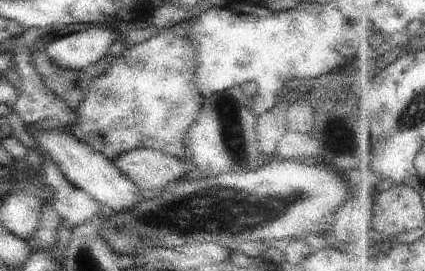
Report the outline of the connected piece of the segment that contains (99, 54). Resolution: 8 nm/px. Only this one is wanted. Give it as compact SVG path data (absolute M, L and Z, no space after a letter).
M92 27L86 31L71 33L46 42L46 53L57 67L62 69L91 71L115 43L114 33L104 27Z

